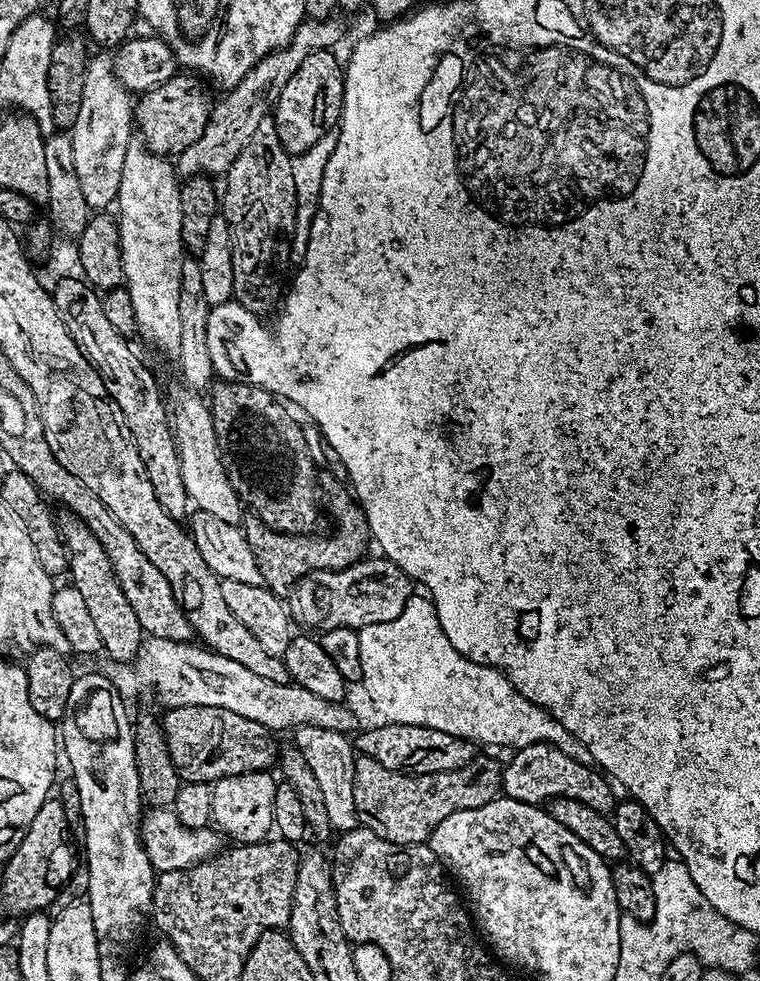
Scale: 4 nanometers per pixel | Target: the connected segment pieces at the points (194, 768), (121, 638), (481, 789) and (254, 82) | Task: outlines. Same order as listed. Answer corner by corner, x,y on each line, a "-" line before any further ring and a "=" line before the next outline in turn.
180,706
167,710
162,716
165,742
181,783
212,785
222,778
253,772
244,768
244,728
196,728
196,724
200,724
200,712
228,711
215,706
=
64,514
59,517
60,538
64,542
64,551
68,554
67,575
72,575
71,587
82,594
90,618
98,629
98,638
103,655
110,660
131,661
142,637
138,614
126,598
122,586
116,581
110,558
102,550
102,542
90,534
88,527
77,516
=
481,762
467,764
464,768
439,772
438,774
422,774
413,776
403,771
391,772
377,767
376,772
368,764
356,764
352,770
352,801
356,807
357,821
378,838
389,840
395,844
423,844
432,835
433,830
450,814
463,808
477,808
486,802
497,799
499,788
502,788
502,776
=
305,19
298,26
298,30
290,38
286,46
277,48
269,56
264,56
249,70
231,90
225,91
224,96
212,105
212,113
209,115
208,125
202,130
202,136
185,152
175,157
174,165
177,173
184,178
192,178
197,174
212,174
208,172
227,173
228,167
242,154
242,146
250,142
250,134
275,109
278,98
282,94
286,82
294,78
298,66
310,58
310,54
324,50
332,50
341,42
340,28
333,22

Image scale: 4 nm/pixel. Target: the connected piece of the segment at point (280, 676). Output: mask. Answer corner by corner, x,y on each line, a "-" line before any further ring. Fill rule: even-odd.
147,491
144,492
136,496
136,512
128,509
126,501
116,500
110,504
112,513
130,530
142,554
146,554
146,558
150,558
150,562
154,562
154,566
162,570
162,574
170,582
172,593
188,616
193,633
197,637
201,636
200,640
213,652
234,659
259,677
270,678
273,682
284,682
286,673
283,659
262,650
262,642
258,642
258,638
254,638
254,634
250,634
250,630
246,630
246,626
242,626
242,622
238,622
238,618
230,614
230,606
226,606
226,598
222,598
221,579
213,565
202,562
202,554
198,554
198,546
194,541
186,538
185,533
183,536
178,529
172,528
176,527
172,517
150,499

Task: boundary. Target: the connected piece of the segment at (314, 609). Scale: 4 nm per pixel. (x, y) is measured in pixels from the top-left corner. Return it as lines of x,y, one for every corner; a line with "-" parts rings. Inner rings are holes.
361,558
351,568
339,568
333,572
308,571
297,584
292,585
286,596
286,607
293,621
297,625
305,624
308,628
316,628
315,630
327,630
329,628
356,628
357,625
363,626
398,615
400,609
404,608
410,599
410,591
408,592
410,577
401,568
397,568
394,561
380,560
371,564
368,558

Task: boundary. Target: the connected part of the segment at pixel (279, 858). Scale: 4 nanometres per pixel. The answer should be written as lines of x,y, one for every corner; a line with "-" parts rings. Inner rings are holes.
265,838
258,844
242,844
232,846
232,849
220,852
220,876
224,876
224,888
228,888
228,900
252,920
252,924
268,924
273,930
280,930
287,925
292,913
292,895
296,885
296,865
298,863
297,849
292,849
284,840

